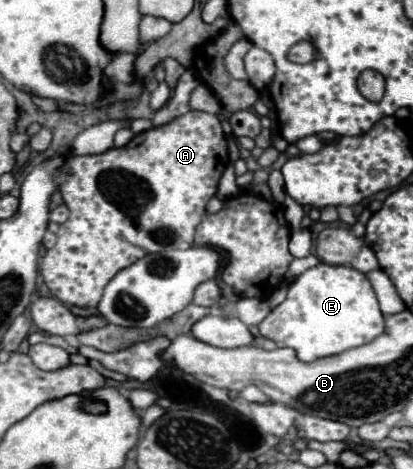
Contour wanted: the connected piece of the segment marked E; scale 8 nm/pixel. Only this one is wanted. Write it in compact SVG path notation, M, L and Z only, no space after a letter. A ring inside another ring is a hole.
M327 263L299 275L289 285L285 301L259 323L261 337L275 341L277 347L293 349L297 359L305 363L371 343L383 331L385 319L369 279L353 267L329 267Z

